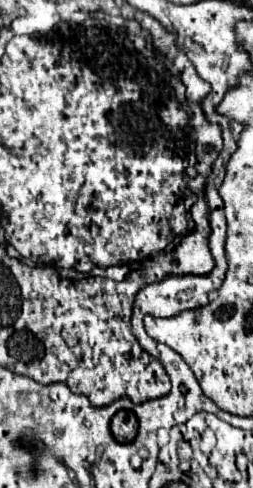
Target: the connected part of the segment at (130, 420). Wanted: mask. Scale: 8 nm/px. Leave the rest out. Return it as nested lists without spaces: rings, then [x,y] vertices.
[[[122,409],[112,417],[112,435],[116,441],[130,443],[134,441],[136,433],[138,433],[138,419],[134,411]]]

